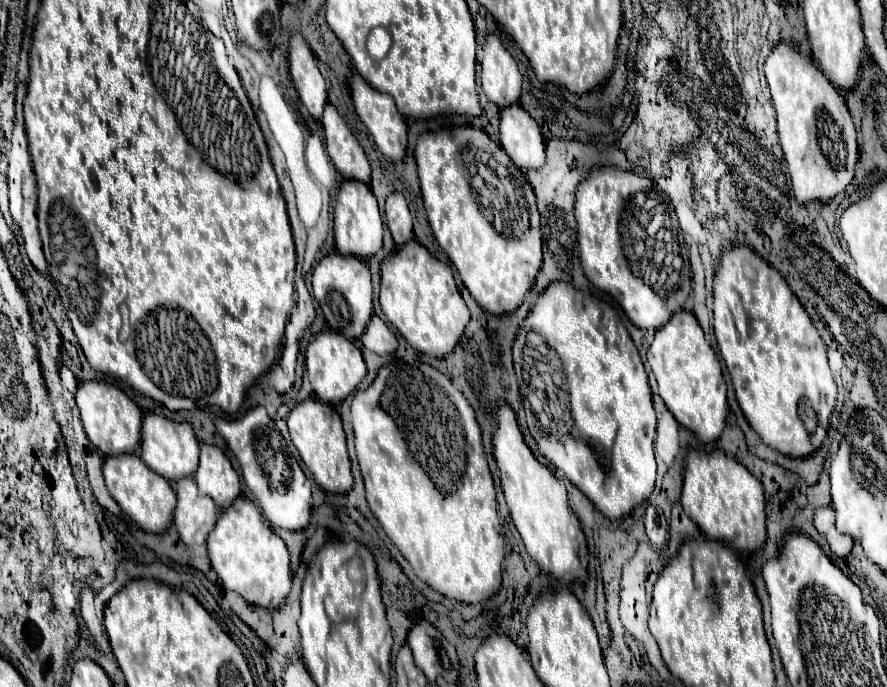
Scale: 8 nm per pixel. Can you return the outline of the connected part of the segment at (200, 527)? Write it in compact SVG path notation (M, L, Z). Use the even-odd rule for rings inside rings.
M181 478L175 482L177 506L173 512L173 524L187 546L201 546L207 534L217 522L217 506L211 498L201 496L193 478Z

